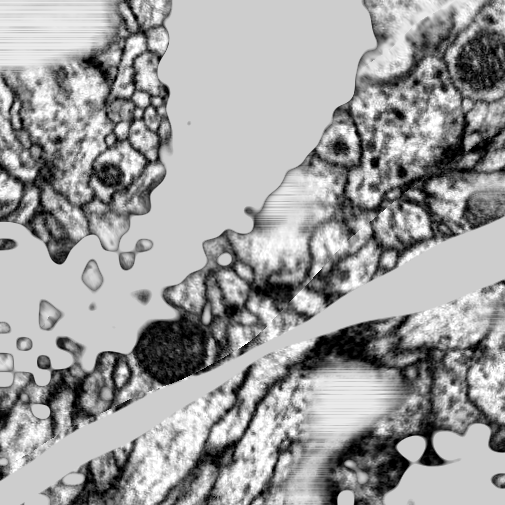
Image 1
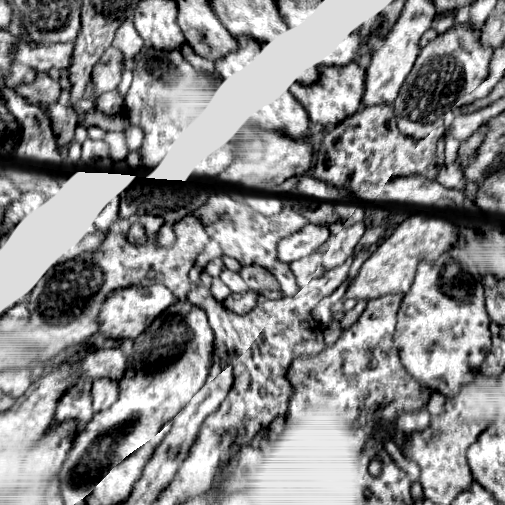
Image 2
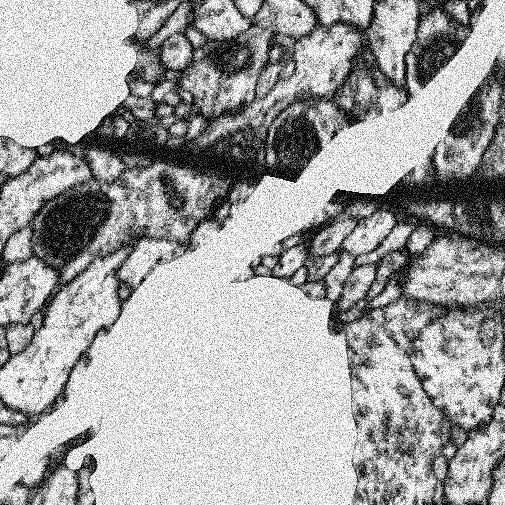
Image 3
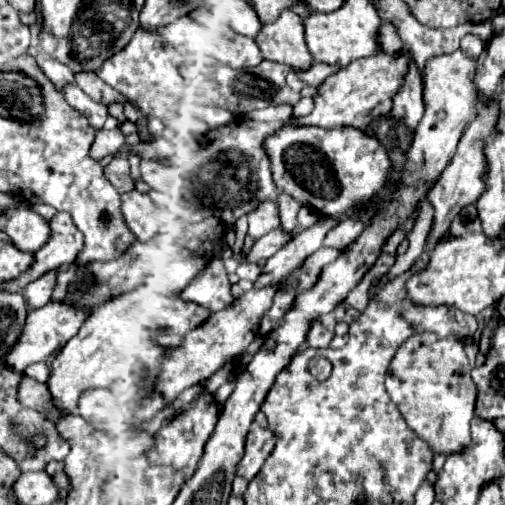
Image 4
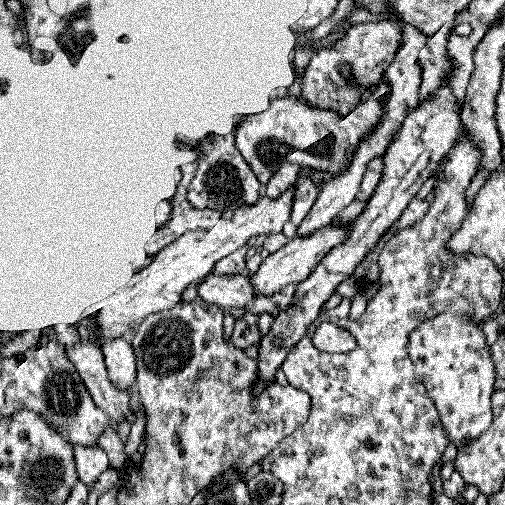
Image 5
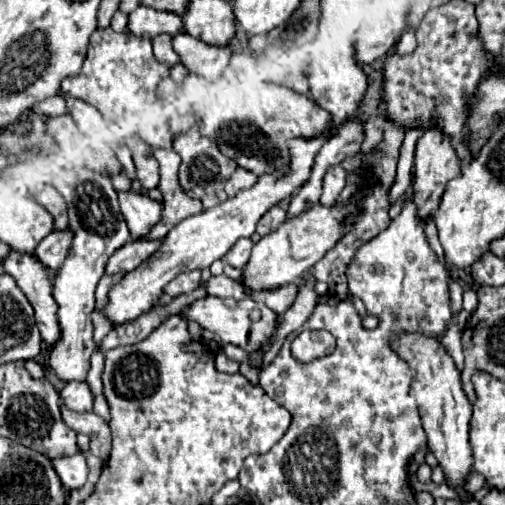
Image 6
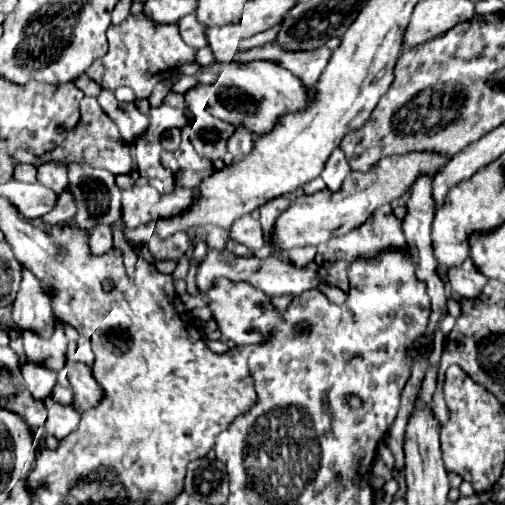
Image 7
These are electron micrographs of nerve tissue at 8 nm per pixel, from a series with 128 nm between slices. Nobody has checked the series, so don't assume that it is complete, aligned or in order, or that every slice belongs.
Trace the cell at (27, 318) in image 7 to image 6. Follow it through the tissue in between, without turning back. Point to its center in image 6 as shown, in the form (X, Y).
(29, 274)

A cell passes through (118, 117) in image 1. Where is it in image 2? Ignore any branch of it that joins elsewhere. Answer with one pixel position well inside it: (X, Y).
(65, 124)

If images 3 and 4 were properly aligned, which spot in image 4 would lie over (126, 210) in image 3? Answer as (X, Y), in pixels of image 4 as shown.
(128, 280)

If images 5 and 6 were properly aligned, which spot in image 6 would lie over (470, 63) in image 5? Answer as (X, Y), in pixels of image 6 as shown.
(426, 70)

